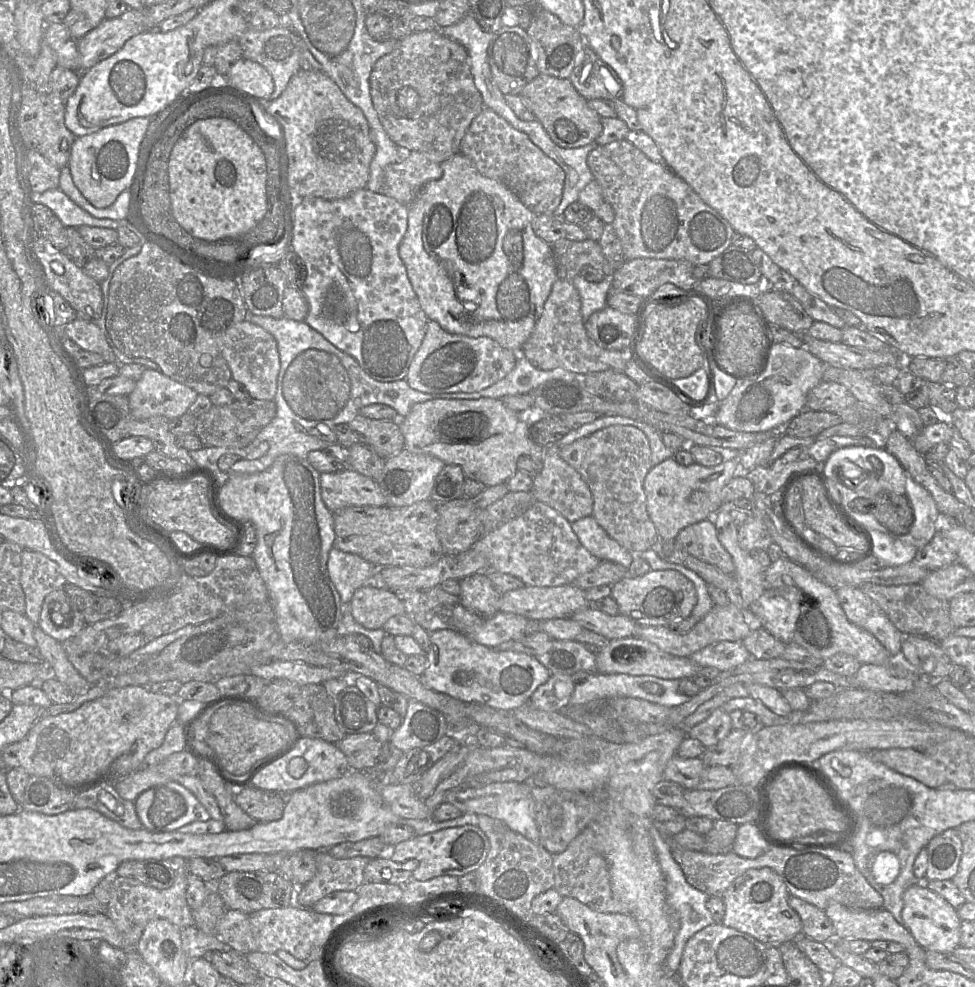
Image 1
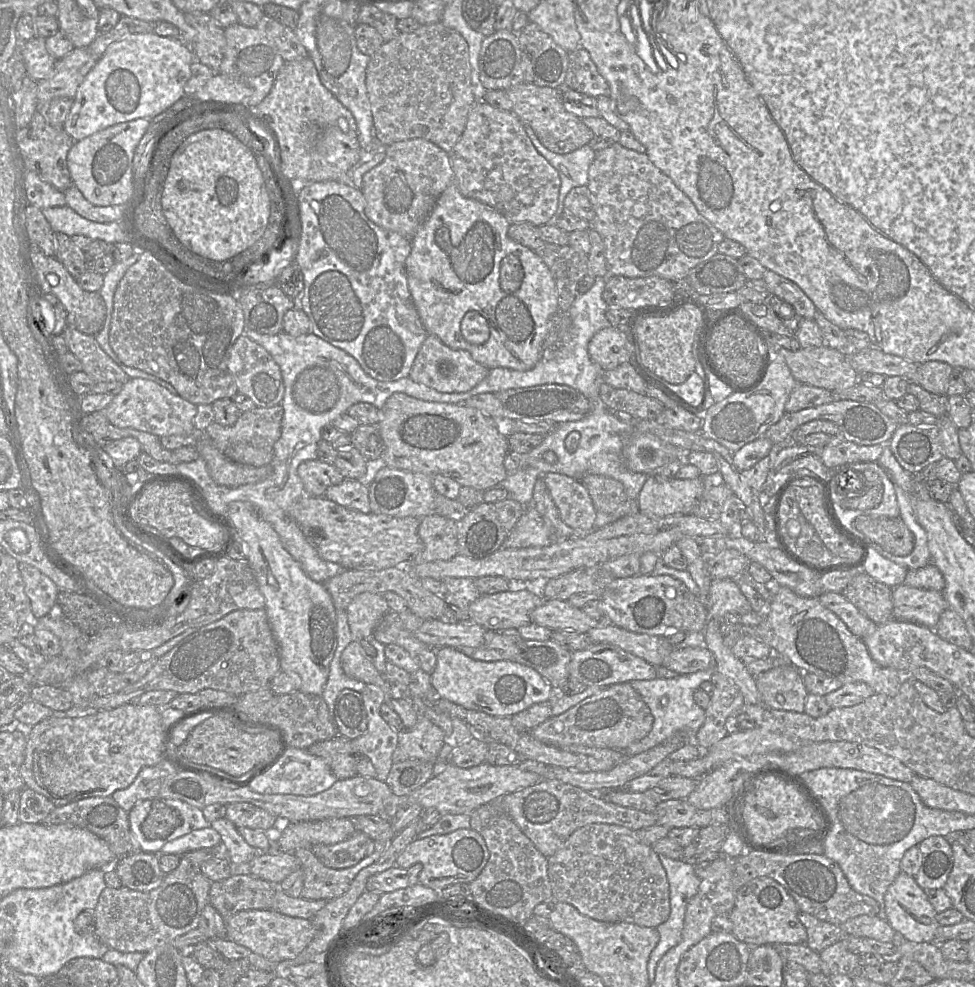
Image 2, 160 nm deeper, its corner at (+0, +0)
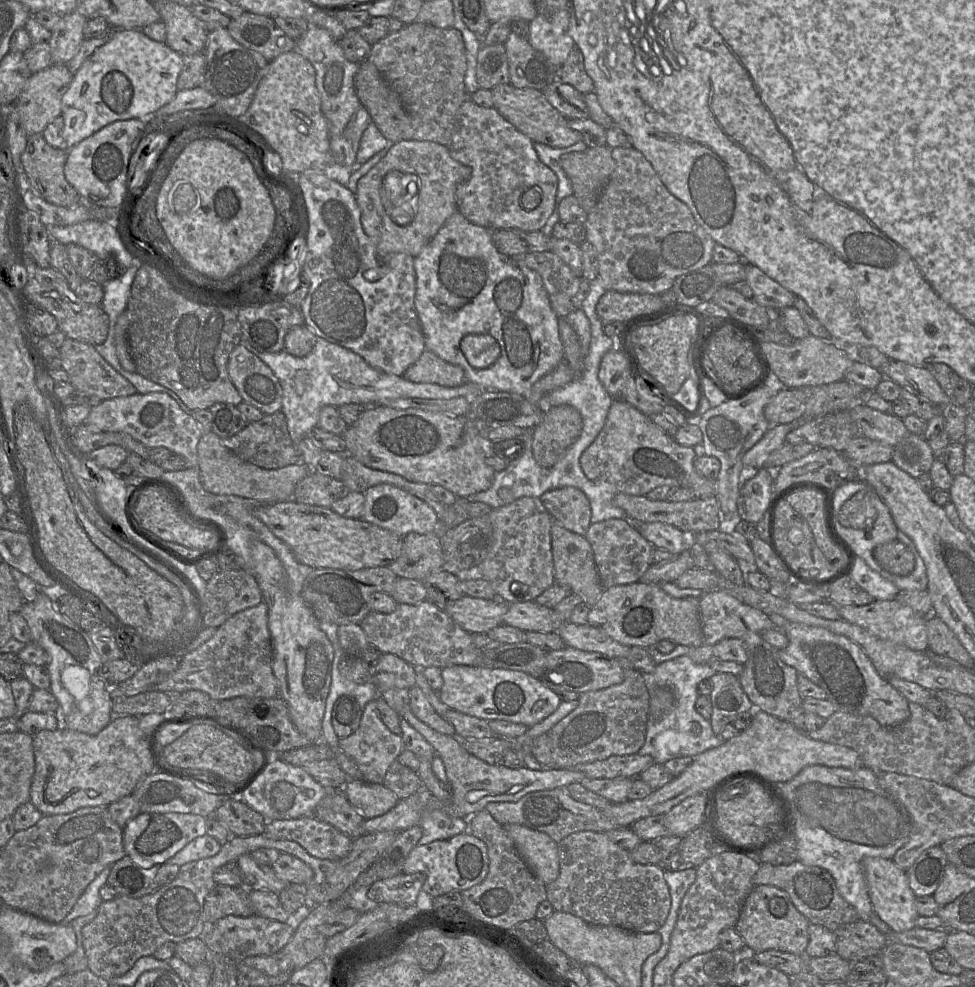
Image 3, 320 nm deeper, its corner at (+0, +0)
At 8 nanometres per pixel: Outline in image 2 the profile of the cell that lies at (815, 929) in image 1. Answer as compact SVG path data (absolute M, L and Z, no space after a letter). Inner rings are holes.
M800 911L798 918L807 931L806 945L815 952L820 953L844 938L844 931L841 926L819 920L808 913Z

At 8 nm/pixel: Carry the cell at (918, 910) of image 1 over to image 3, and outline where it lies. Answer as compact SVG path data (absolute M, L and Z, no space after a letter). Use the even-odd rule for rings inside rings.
M880 857L865 858L863 868L869 898L875 914L890 927L892 933L900 933L915 928L919 915L915 908L916 896L910 888L906 871L898 868L893 859Z

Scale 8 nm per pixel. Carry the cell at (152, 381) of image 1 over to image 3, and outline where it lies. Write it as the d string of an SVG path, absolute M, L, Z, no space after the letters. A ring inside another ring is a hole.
M139 392L115 397L94 405L84 424L92 432L124 432L148 448L165 447L185 458L186 468L198 466L197 445L202 437L202 426L193 415L183 411L167 393Z

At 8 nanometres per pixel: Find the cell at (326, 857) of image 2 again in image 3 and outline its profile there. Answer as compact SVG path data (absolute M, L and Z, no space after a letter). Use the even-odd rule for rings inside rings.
M314 816L267 822L264 834L274 840L297 842L311 856L337 860L345 857L353 839Z

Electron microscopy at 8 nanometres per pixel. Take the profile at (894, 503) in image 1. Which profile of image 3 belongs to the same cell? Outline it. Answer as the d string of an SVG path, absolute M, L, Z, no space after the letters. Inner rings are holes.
M898 539L877 545L873 556L884 570L897 576L908 576L915 568L913 553Z

